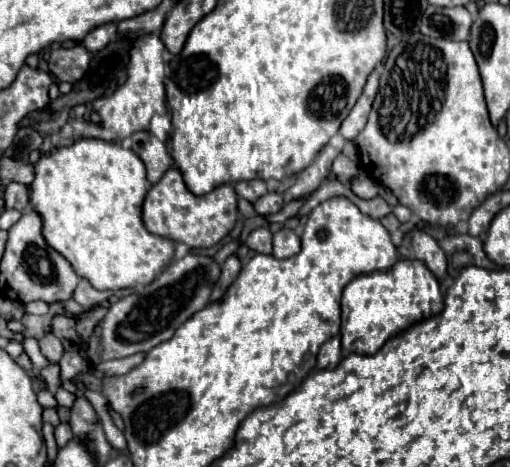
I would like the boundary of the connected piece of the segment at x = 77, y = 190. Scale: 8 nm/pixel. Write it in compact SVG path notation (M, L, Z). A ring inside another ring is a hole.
M78 139L72 145L58 147L54 153L42 153L34 163L34 181L28 185L30 207L42 217L42 235L76 271L96 289L126 289L148 285L170 261L174 243L152 235L142 223L142 201L146 195L146 169L132 149L102 139Z

